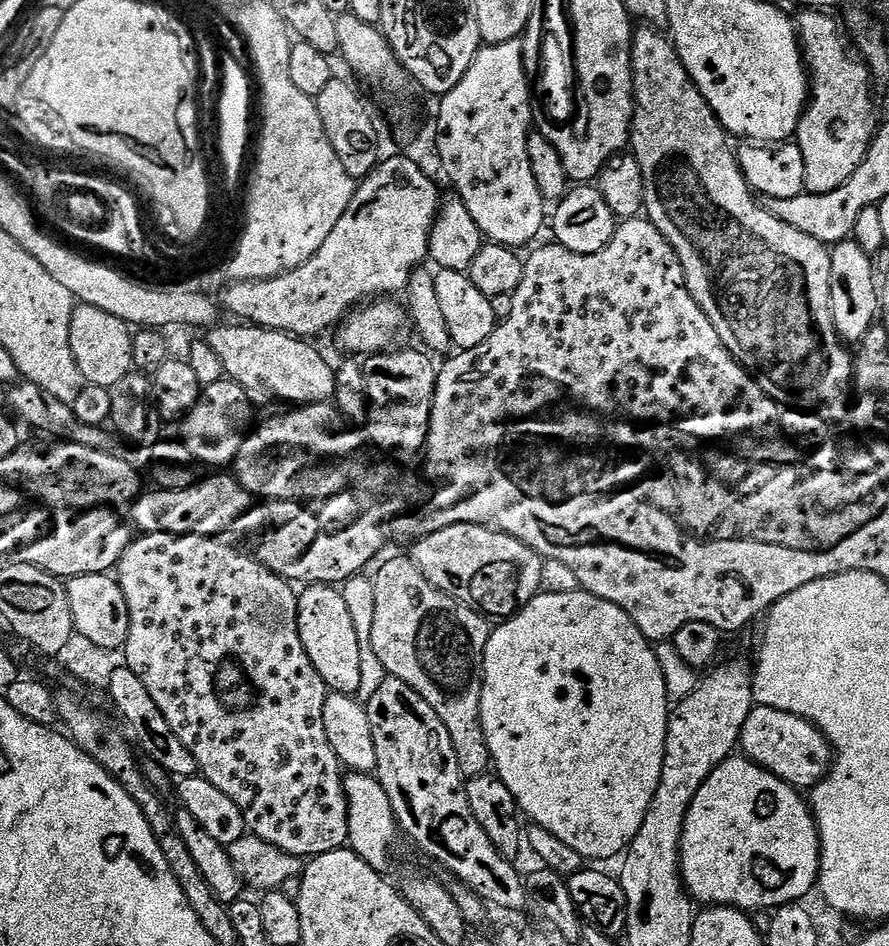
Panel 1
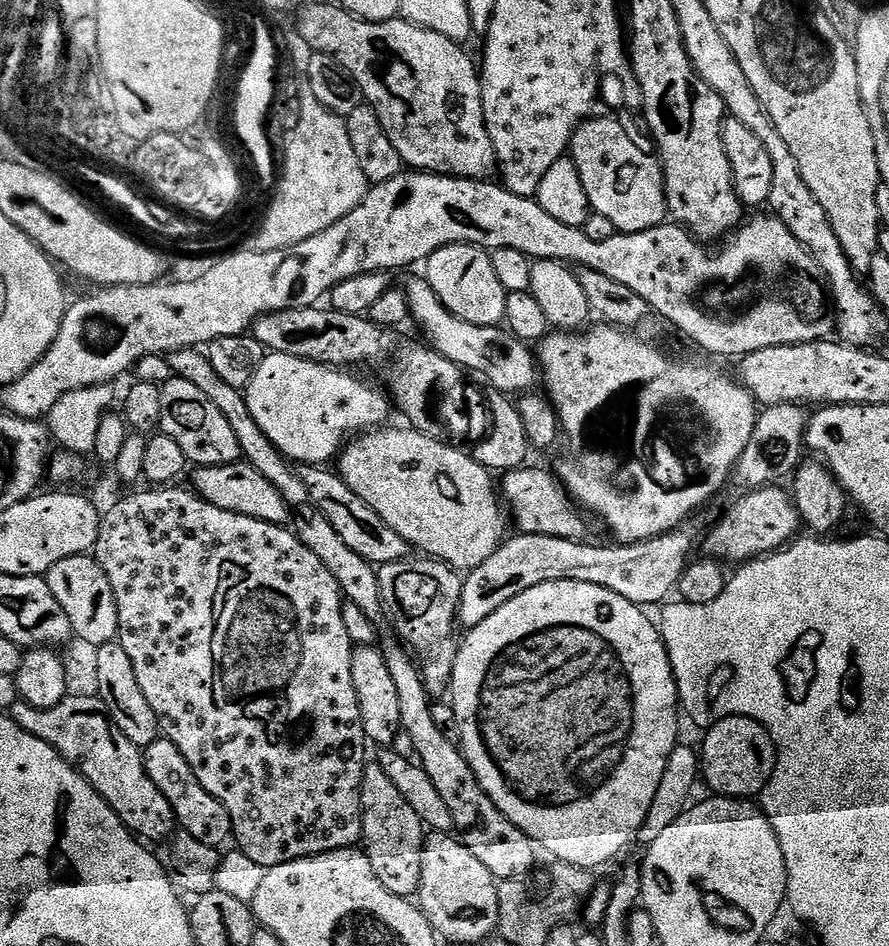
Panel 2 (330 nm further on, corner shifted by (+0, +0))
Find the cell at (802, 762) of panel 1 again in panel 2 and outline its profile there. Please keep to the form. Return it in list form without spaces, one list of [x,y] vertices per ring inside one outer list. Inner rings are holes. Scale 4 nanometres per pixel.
[[[727,716],[703,733],[702,780],[720,798],[756,798],[767,786],[776,765],[776,747],[767,730],[745,716]]]

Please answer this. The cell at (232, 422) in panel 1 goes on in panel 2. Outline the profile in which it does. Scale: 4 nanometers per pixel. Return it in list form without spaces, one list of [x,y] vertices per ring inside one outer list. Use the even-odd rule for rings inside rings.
[[[282,352],[265,355],[246,389],[250,414],[262,426],[262,434],[289,461],[327,465],[327,460],[339,457],[350,434],[379,429],[387,421],[384,419],[388,408],[390,412],[389,397],[379,387],[371,388],[348,372],[351,371]]]

